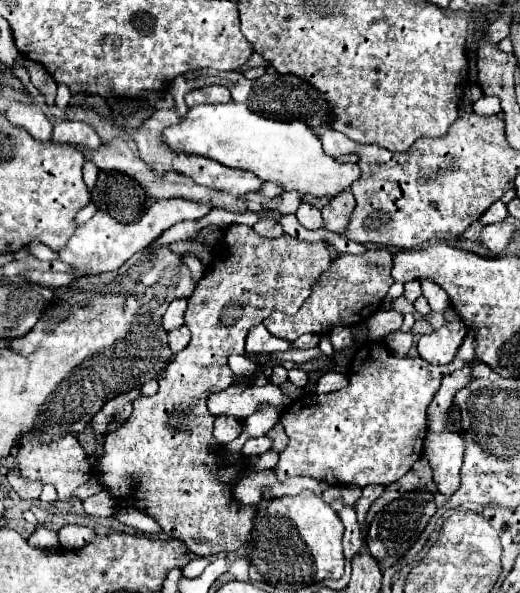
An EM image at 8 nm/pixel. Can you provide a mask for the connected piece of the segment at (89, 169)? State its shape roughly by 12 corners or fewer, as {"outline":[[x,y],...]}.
{"outline":[[93,162],[83,166],[83,180],[89,190],[95,188],[97,166]]}

